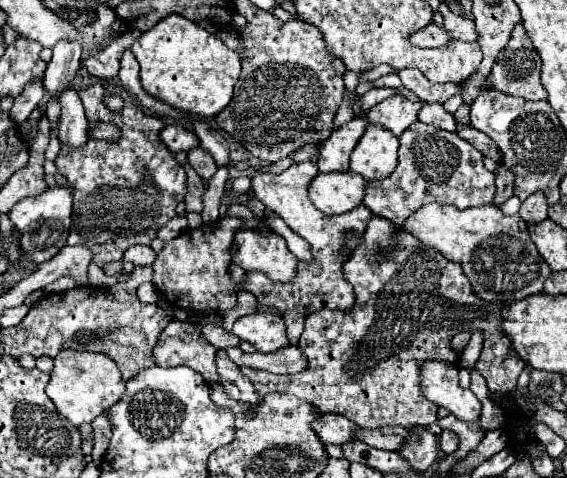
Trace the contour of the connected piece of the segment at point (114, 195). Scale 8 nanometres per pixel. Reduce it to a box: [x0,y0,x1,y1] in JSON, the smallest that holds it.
[54,82,186,266]

